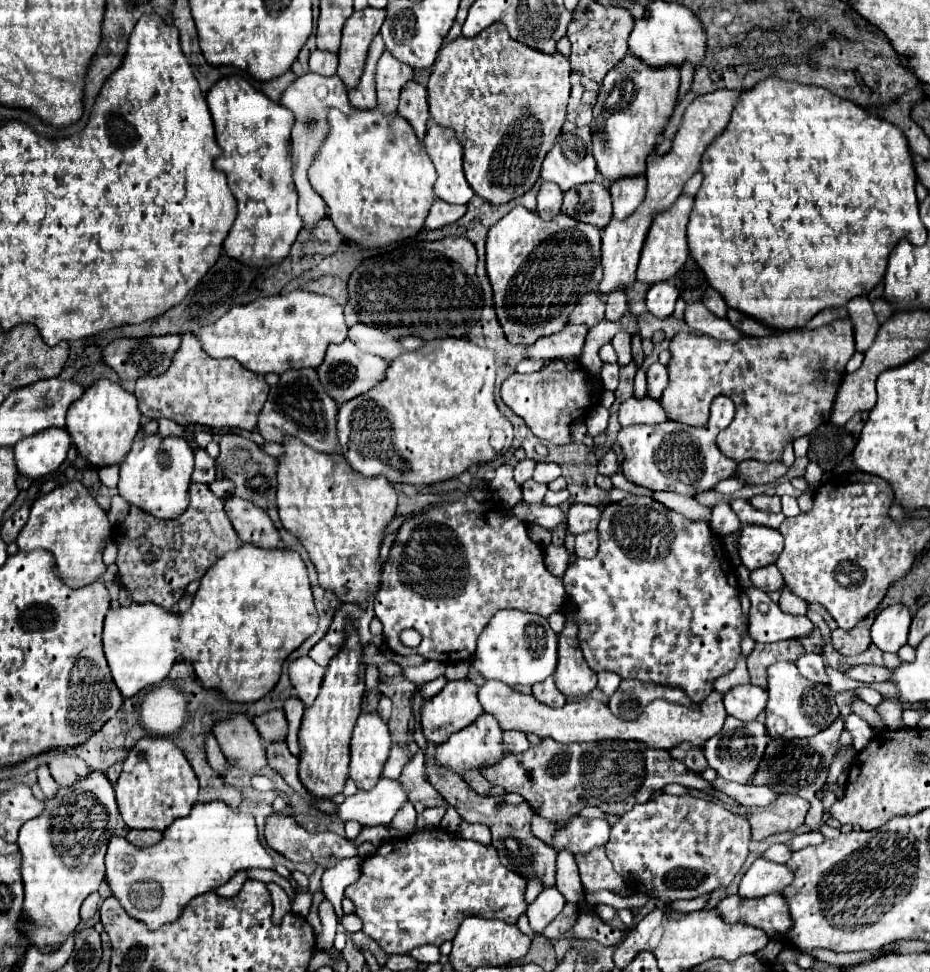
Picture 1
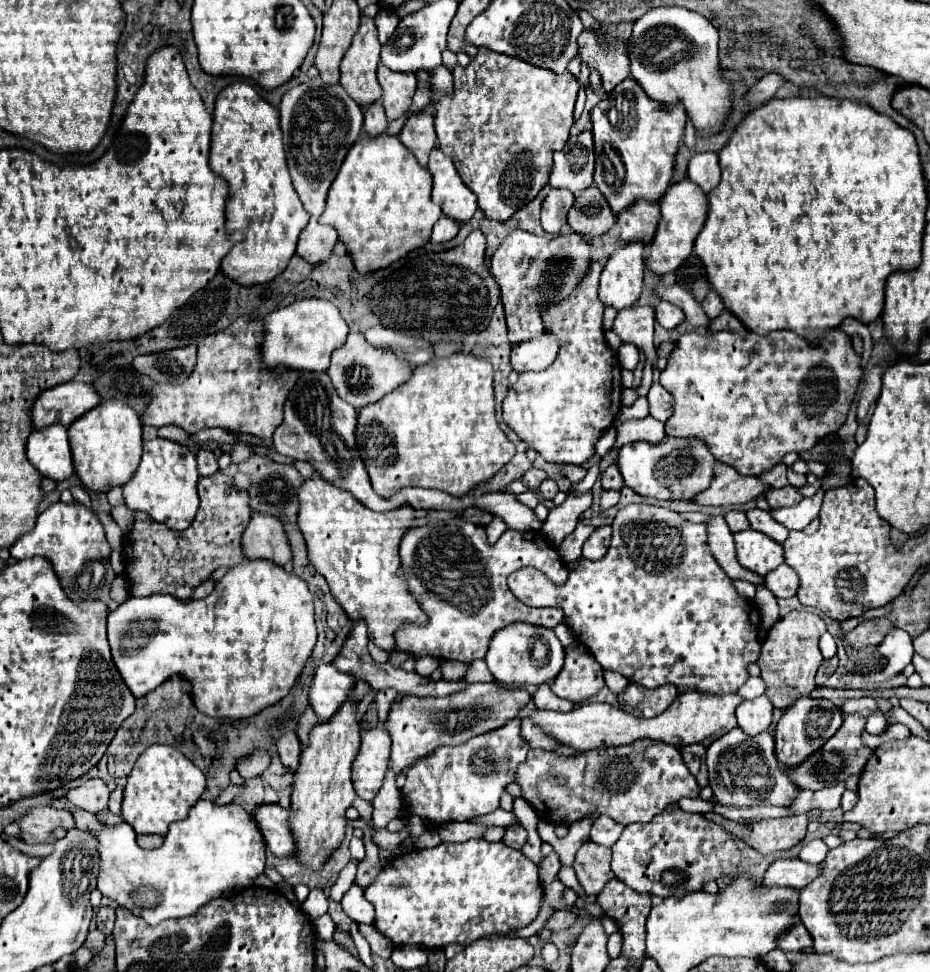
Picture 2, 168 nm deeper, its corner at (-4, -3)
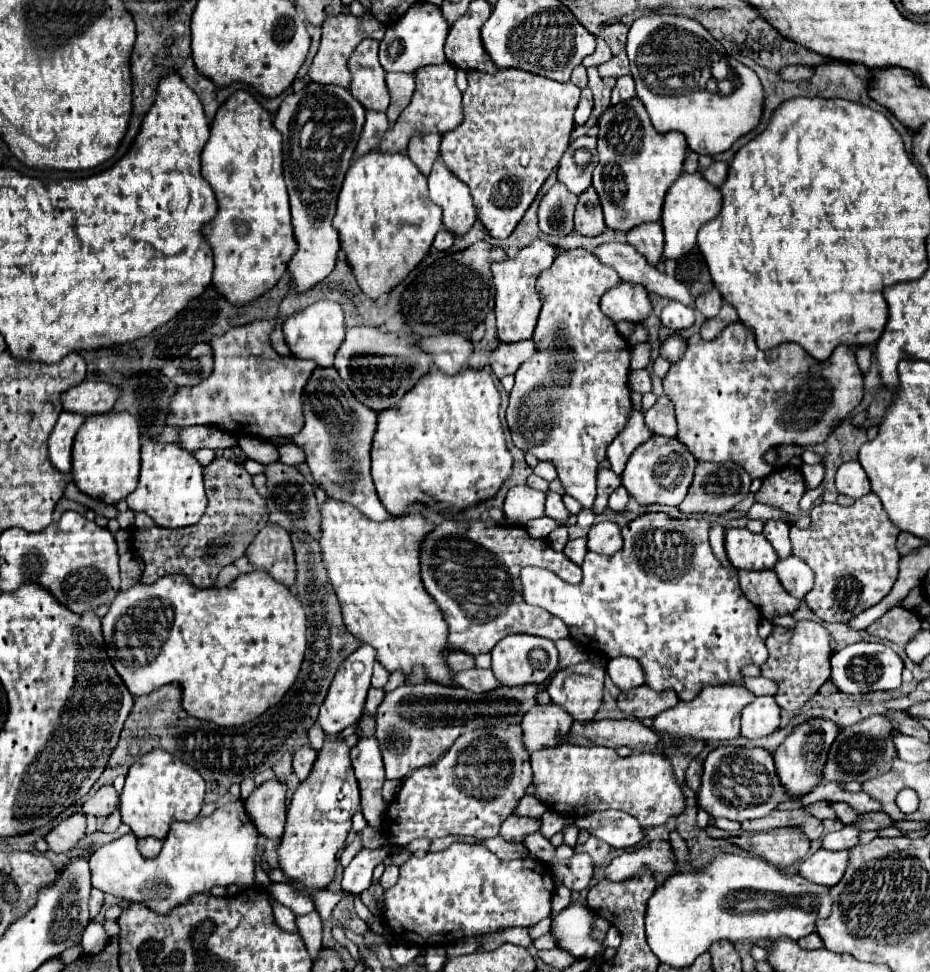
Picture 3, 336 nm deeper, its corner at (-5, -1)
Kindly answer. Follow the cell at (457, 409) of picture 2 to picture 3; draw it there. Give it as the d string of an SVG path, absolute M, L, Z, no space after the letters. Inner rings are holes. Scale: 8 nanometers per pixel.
M434 368L396 408L380 412L372 444L372 478L384 508L392 516L404 516L406 508L414 502L426 504L430 512L446 512L448 508L464 510L494 498L504 480L512 474L512 454L504 442L498 408L500 394L486 370L466 368L456 376L446 376Z

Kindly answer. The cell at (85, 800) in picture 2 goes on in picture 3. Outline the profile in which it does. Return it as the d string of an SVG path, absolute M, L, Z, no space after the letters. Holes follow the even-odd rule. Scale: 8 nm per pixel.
M102 786L92 798L88 798L88 802L82 806L84 814L92 814L92 816L110 816L114 814L114 810L118 808L118 792L114 790L114 786Z

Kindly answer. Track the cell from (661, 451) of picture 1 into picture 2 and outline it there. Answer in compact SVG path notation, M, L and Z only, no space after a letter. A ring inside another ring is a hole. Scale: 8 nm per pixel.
M665 438L659 444L649 442L631 442L619 450L617 466L623 474L625 486L635 490L641 496L659 498L659 500L677 500L677 498L691 498L707 490L709 482L713 480L713 466L715 456L707 450L705 442L697 438Z

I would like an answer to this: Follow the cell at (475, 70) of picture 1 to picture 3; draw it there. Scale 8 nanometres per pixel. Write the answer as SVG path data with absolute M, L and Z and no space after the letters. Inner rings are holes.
M480 70L468 72L468 88L464 92L464 122L444 134L440 158L448 170L472 190L478 212L476 216L490 236L508 238L512 234L544 180L558 166L564 150L568 148L578 100L580 88L572 82L558 84L556 80L548 80L524 70L498 70L496 74L484 74Z

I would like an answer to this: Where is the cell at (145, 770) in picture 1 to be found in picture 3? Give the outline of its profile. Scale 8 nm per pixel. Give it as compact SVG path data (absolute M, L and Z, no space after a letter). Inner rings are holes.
M154 750L142 756L130 766L124 790L120 794L122 822L130 826L136 838L158 838L168 836L168 828L174 820L192 822L204 802L204 778L182 760L174 758L164 750Z

